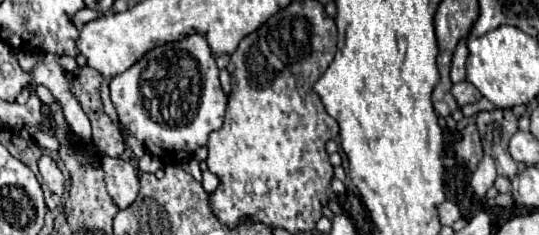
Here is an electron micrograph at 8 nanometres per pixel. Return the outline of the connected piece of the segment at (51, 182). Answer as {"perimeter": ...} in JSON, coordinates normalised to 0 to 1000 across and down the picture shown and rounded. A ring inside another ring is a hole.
{"perimeter":[[[78,660],[78,677],[71,685],[71,711],[74,711],[74,745],[82,762],[82,779],[89,787],[89,804],[104,830],[115,830],[119,821],[119,779],[115,779],[115,736],[111,719],[104,711],[104,685],[93,668],[93,660]]]}

